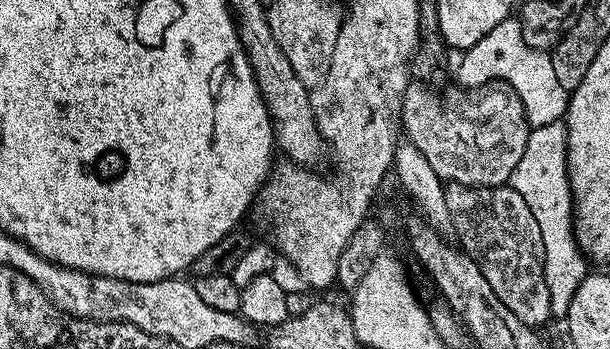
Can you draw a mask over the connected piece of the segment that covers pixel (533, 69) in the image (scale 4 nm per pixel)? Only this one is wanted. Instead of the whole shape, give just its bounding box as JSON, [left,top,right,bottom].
[451,18,570,126]

